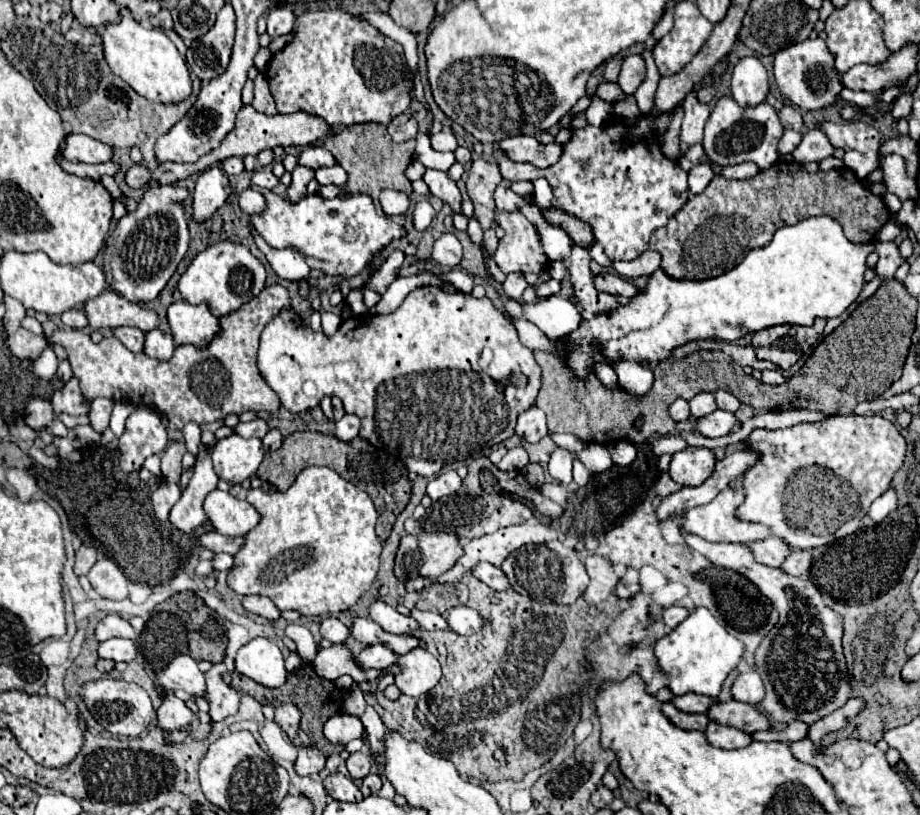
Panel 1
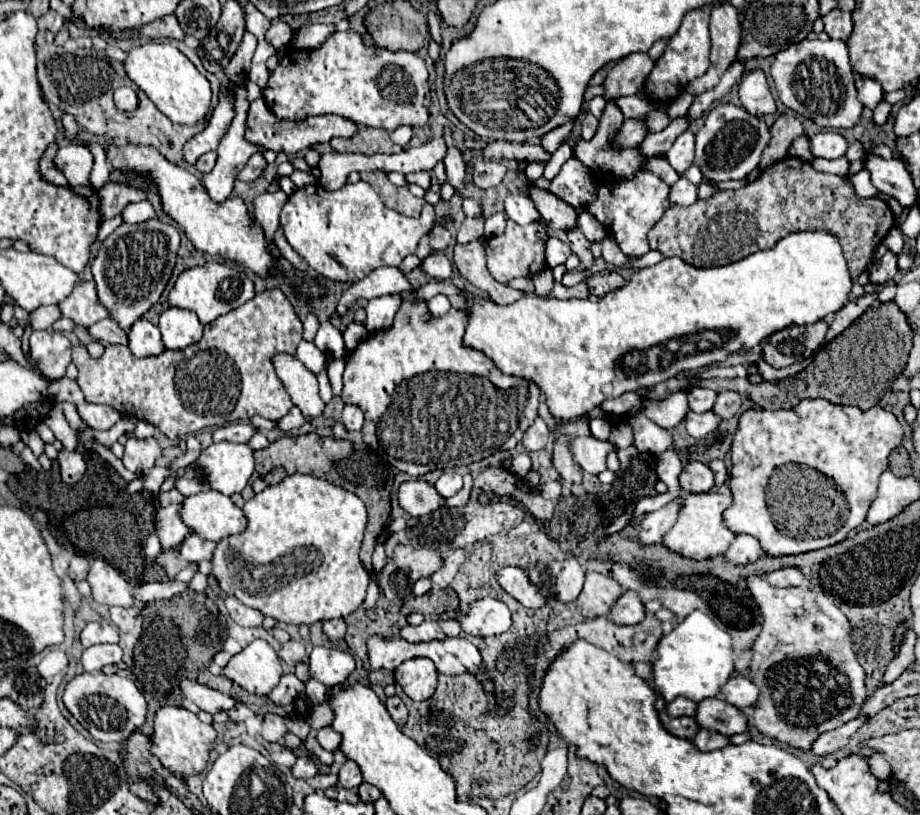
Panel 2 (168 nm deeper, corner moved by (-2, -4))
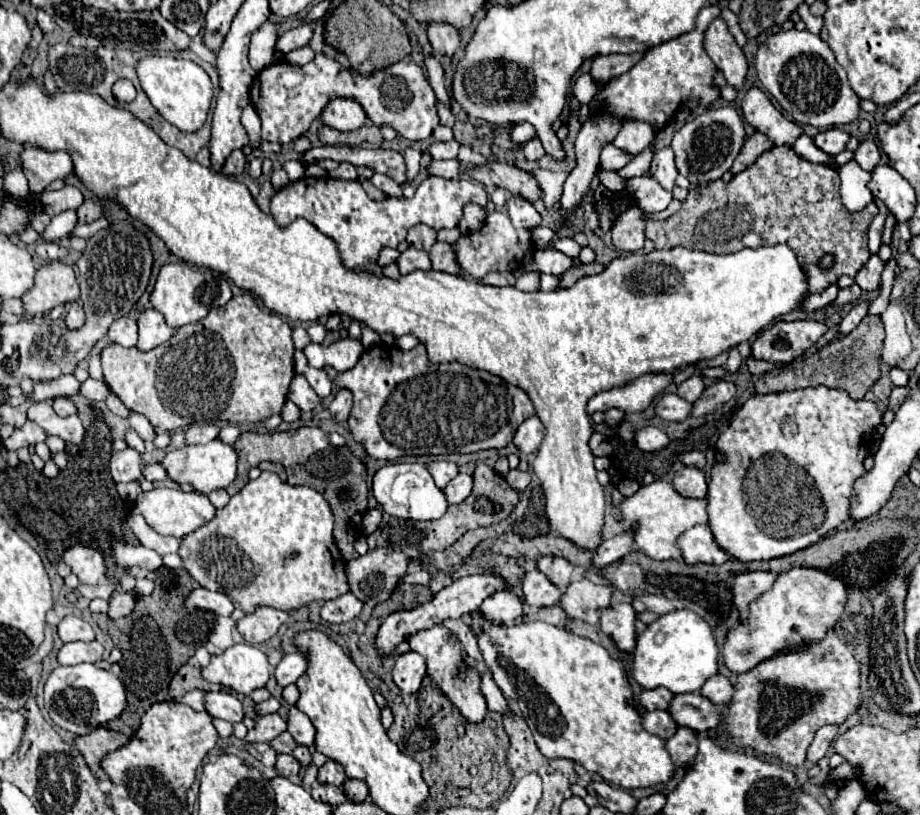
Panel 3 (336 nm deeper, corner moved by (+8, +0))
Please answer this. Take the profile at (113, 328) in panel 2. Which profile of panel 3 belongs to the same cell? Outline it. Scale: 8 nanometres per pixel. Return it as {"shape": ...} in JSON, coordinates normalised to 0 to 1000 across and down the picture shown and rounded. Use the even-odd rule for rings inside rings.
{"shape":[[[79,372],[73,389],[71,389],[71,396],[75,404],[88,404],[92,399],[92,382],[90,382],[90,374],[88,372]]]}

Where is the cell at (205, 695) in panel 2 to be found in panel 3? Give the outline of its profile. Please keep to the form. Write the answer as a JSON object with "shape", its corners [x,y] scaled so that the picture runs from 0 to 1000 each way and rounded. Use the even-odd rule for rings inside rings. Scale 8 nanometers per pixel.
{"shape":[[[227,848],[223,850],[223,872],[229,880],[245,882],[249,887],[264,882],[264,867],[258,855],[247,848]]]}

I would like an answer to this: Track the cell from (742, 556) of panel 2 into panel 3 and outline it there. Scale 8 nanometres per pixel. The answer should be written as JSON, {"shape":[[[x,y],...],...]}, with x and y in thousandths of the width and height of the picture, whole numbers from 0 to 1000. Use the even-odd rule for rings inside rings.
{"shape":[[[758,644],[745,652],[738,659],[738,669],[742,676],[745,691],[786,693],[790,686],[795,686],[795,681],[777,666],[777,659],[768,644]]]}

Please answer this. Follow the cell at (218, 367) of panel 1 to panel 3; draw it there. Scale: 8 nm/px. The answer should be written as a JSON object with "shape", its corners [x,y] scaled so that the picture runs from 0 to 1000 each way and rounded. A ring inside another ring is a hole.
{"shape":[[[273,360],[253,364],[247,374],[229,379],[229,384],[208,399],[199,399],[177,423],[164,431],[151,431],[149,426],[136,428],[118,421],[110,431],[112,463],[116,475],[134,492],[134,497],[147,507],[158,509],[168,526],[190,529],[212,519],[277,519],[288,517],[295,509],[303,509],[312,492],[314,467],[318,465],[318,418],[316,401],[303,384],[295,384],[284,377]]]}

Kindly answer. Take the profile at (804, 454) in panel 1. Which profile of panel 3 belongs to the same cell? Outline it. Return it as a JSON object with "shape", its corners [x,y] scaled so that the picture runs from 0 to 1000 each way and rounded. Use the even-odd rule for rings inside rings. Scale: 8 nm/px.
{"shape":[[[877,475],[868,480],[851,480],[851,482],[838,482],[838,485],[818,485],[808,494],[808,499],[801,504],[799,514],[795,517],[792,526],[784,531],[779,541],[779,551],[788,558],[786,568],[775,571],[775,588],[771,593],[768,605],[768,629],[771,629],[771,647],[777,656],[777,664],[784,674],[788,674],[792,681],[801,683],[808,691],[814,688],[829,688],[829,686],[842,686],[851,681],[860,681],[864,676],[871,676],[888,664],[892,664],[903,649],[912,647],[916,639],[925,634],[925,615],[927,615],[927,598],[934,585],[938,585],[940,573],[938,566],[945,558],[945,551],[951,539],[951,526],[958,521],[958,504],[949,492],[927,492],[918,480],[914,477],[901,477],[901,475]]]}

